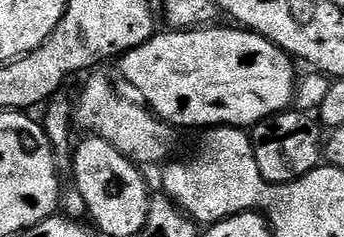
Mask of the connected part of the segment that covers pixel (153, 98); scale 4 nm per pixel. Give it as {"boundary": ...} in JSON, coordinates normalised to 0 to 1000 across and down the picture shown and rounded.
{"boundary":[[[610,105],[558,131],[491,122],[483,127],[483,148],[477,139],[448,148],[416,190],[355,232],[346,253],[355,325],[413,401],[407,414],[419,447],[506,544],[523,536],[724,544],[770,502],[785,502],[791,485],[843,464],[855,430],[869,316],[866,304],[852,304],[858,266],[846,236],[762,148],[715,131],[698,105],[642,110]]]}

